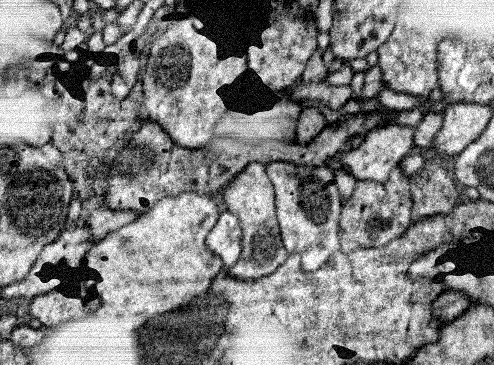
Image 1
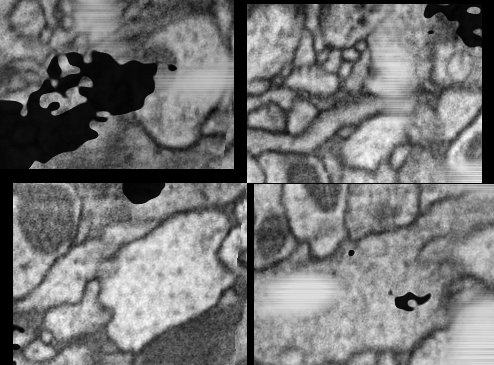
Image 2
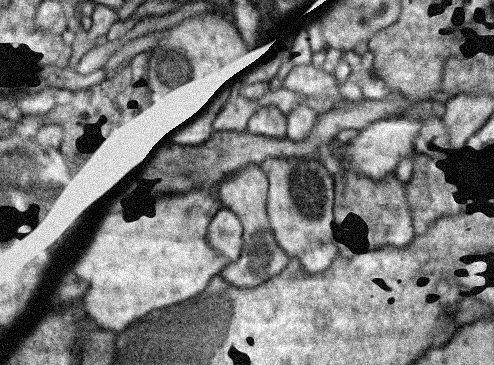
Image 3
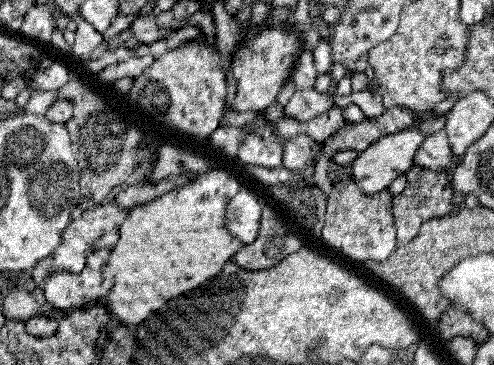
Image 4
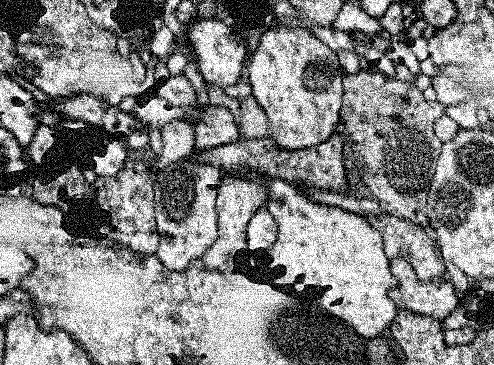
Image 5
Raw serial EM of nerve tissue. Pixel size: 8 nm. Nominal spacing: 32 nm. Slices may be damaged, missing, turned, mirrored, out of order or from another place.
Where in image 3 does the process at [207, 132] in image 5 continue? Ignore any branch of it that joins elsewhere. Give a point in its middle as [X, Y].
[270, 122]

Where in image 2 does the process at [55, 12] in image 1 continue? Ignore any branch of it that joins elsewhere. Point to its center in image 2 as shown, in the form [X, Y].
[28, 17]

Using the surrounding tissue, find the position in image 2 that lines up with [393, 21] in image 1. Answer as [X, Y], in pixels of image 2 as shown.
[383, 10]

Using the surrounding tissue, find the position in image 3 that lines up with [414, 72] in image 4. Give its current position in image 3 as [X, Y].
[419, 60]

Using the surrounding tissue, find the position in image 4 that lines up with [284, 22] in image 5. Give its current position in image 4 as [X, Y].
[191, 45]

